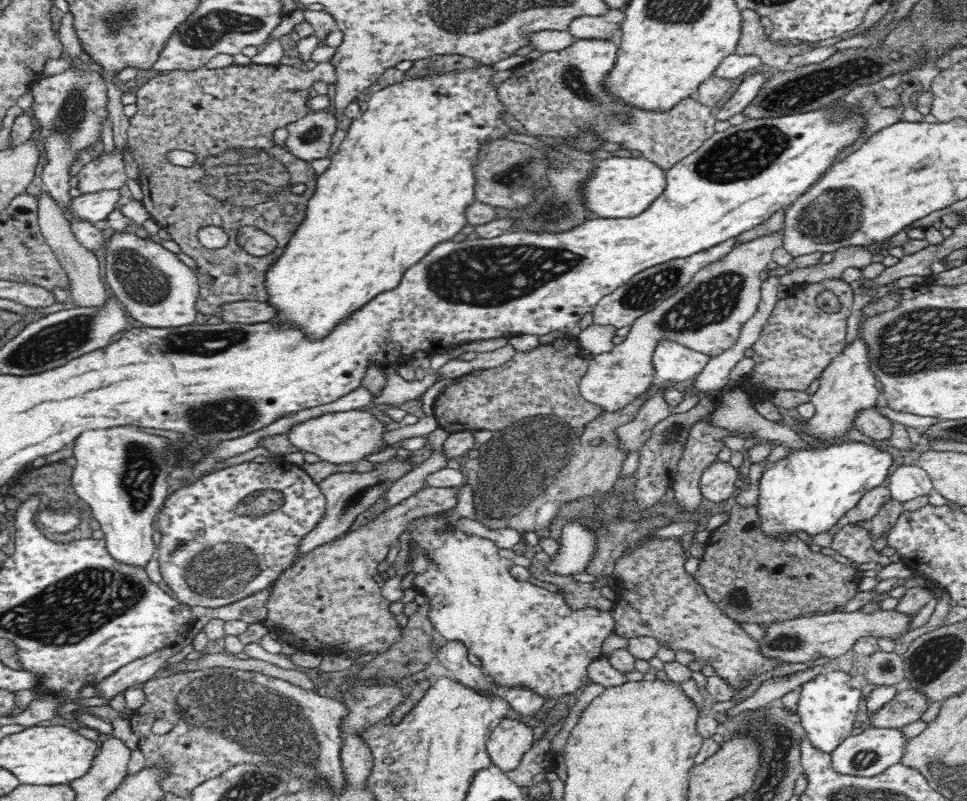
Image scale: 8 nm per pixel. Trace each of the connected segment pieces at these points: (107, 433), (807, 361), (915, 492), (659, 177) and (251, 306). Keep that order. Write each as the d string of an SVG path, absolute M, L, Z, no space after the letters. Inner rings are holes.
M116 426L108 430L84 432L73 443L76 464L71 476L75 493L91 509L92 516L100 523L108 553L120 563L145 568L154 554L155 519L168 498L168 478L171 466L172 441L160 434L148 434L136 426Z
M838 278L820 283L805 283L791 289L786 298L780 299L770 318L762 326L756 342L750 346L754 351L752 358L755 365L750 375L742 380L748 387L749 397L767 397L766 394L780 389L806 391L846 345L846 320L852 312L854 295L850 285ZM824 290L834 292L842 304L836 314L820 310L814 302L816 296Z
M900 464L887 480L891 498L901 503L934 492L928 473L918 465Z
M612 157L598 160L592 176L586 180L581 194L586 203L586 209L592 217L599 218L635 218L644 213L652 202L659 198L666 187L666 172L656 164L644 158Z
M236 301L226 302L222 306L219 315L224 323L256 324L268 322L276 316L276 307L266 301Z

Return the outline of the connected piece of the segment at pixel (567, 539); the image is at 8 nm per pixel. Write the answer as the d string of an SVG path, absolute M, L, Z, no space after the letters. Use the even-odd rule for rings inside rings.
M570 520L564 524L558 540L560 550L556 556L550 556L546 569L552 575L574 575L582 572L591 560L598 538L591 526L584 526L579 520Z

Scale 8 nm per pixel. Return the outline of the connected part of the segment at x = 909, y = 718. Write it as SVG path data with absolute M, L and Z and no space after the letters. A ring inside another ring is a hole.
M902 687L897 696L869 715L870 727L901 728L920 720L930 708L930 700L920 691Z

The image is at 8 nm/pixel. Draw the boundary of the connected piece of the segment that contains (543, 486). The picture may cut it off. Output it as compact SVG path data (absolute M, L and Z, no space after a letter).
M648 388L644 394L640 394L634 402L625 406L622 410L616 410L616 412L603 412L600 416L598 416L593 421L588 422L587 425L584 425L582 429L578 429L577 427L569 424L563 417L556 414L540 414L540 415L529 415L528 418L516 419L512 423L510 423L507 427L501 426L496 430L492 431L492 436L490 440L485 443L479 443L474 448L470 449L470 456L468 455L466 458L462 455L461 457L457 457L457 461L464 466L464 470L466 470L466 484L468 488L473 492L473 503L475 506L476 519L480 524L484 524L490 530L498 530L498 528L513 528L517 530L521 535L524 532L534 532L535 530L542 530L542 528L548 528L550 524L552 524L552 520L558 516L558 510L560 510L560 506L562 504L566 504L566 502L574 502L574 500L580 500L580 498L598 498L598 496L602 496L602 494L606 494L606 492L610 492L612 490L612 486L614 486L614 482L616 482L617 478L620 476L620 471L622 470L622 463L626 459L628 453L622 452L622 450L617 445L617 436L615 433L616 428L627 424L628 422L632 422L634 418L638 415L638 410L640 410L640 406L644 404L647 400L648 393L652 392L652 388Z

